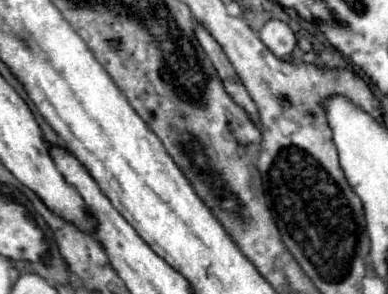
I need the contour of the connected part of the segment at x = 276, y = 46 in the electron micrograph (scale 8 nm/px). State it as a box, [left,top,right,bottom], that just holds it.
[260,19,296,59]

